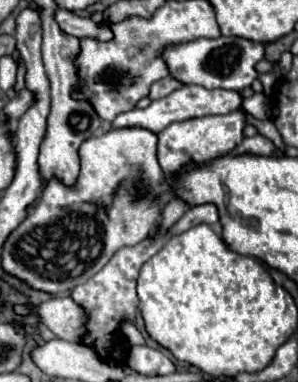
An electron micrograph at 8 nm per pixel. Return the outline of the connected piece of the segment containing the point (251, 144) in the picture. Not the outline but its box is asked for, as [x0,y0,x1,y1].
[234,135,274,155]

